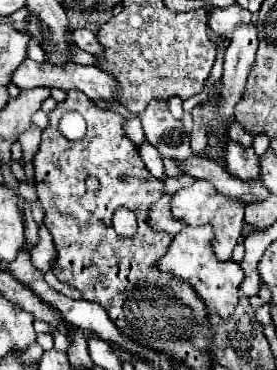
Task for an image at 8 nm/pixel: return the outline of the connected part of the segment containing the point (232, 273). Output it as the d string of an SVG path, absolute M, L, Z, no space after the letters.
M186 225L172 239L166 255L162 259L158 259L156 269L172 273L174 277L186 281L190 287L194 287L198 297L204 299L210 313L216 313L222 319L226 319L232 315L232 311L238 303L238 287L244 279L244 273L242 273L238 263L234 263L234 261L220 263L216 259L214 249L212 249L212 237L214 237L214 233L212 233L210 225L202 225L202 227L188 227Z

